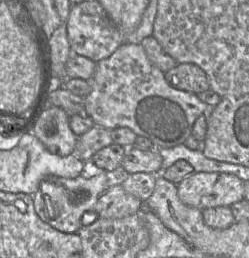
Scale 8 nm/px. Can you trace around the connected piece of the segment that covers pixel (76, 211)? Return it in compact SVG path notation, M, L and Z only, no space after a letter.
M92 170L76 178L48 176L44 178L32 195L33 205L39 218L54 229L64 233L77 233L84 227L81 223L86 212L96 212L96 204L117 175L106 171Z

